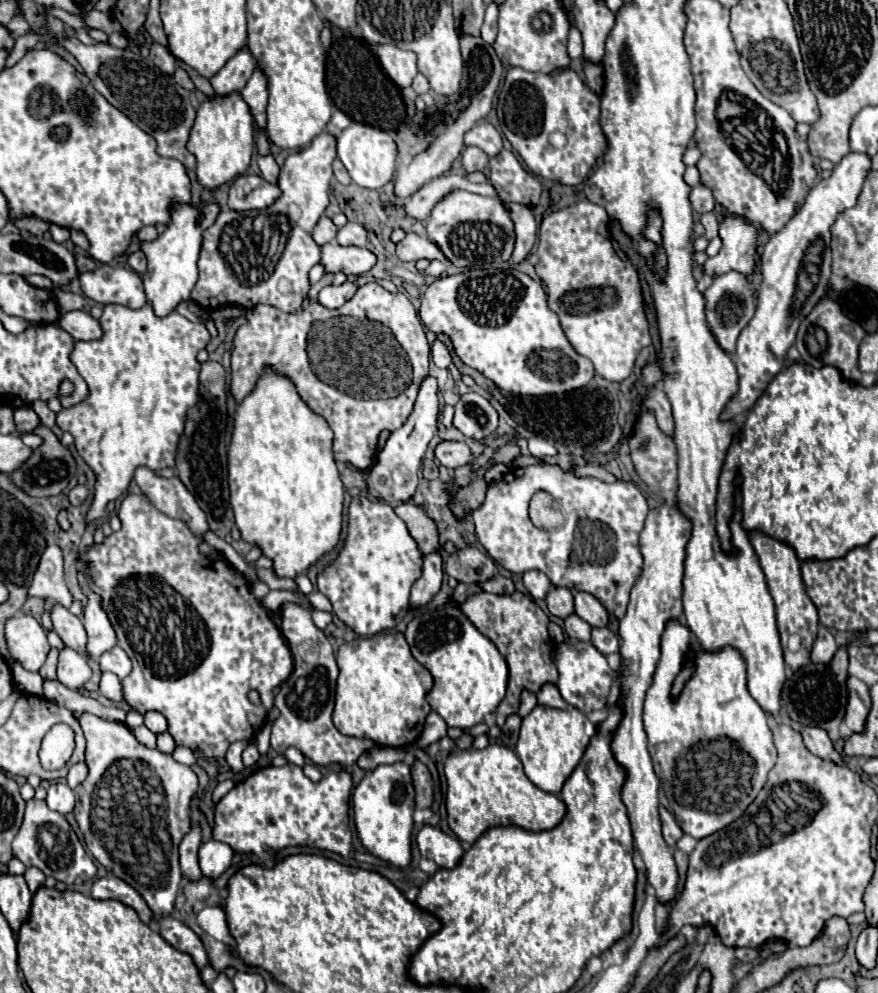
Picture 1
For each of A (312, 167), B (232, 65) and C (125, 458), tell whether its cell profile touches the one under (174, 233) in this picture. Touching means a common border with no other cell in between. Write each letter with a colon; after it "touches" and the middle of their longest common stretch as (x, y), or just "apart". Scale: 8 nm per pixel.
A: touches (199, 252)
B: apart
C: touches (158, 315)

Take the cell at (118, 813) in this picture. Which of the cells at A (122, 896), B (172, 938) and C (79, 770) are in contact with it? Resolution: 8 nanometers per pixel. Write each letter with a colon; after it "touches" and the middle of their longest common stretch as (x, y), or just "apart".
A: touches (135, 891)
B: touches (163, 917)
C: touches (86, 777)

